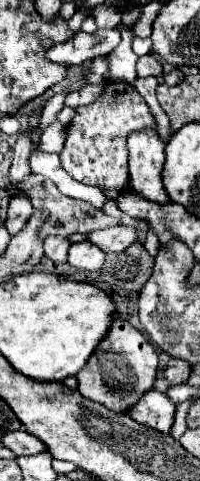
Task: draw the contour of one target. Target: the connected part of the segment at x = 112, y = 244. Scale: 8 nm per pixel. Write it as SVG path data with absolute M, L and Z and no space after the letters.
M116 225L116 227L92 231L88 233L86 239L98 249L102 249L104 253L120 253L136 241L136 229L126 225Z

